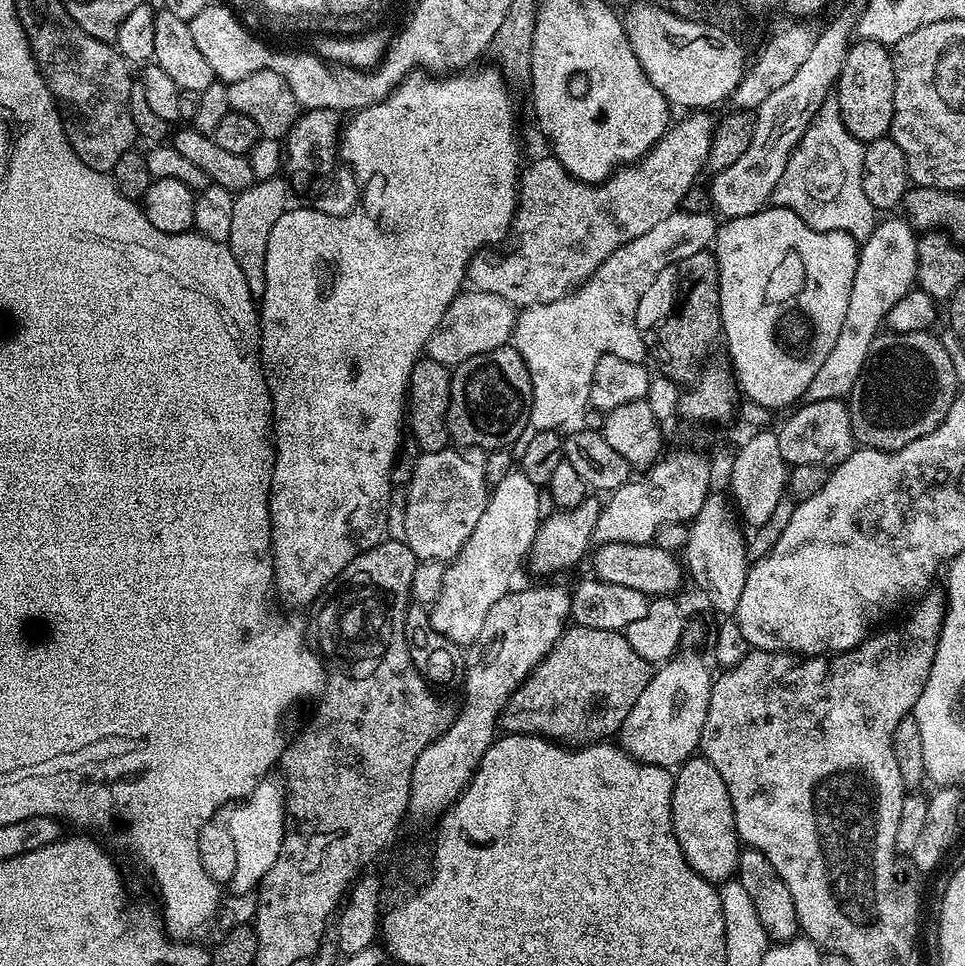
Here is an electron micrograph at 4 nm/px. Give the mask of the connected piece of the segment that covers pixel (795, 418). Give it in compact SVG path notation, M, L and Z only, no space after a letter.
M843 399L803 403L794 411L796 412L776 432L782 458L789 467L822 465L830 468L840 464L855 451L855 436L848 405Z

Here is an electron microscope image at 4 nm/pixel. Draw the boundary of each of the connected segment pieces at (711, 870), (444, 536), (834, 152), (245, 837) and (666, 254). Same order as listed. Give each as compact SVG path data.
M702 754L693 756L675 769L672 782L672 829L686 862L690 862L690 866L699 876L719 886L737 875L742 841L736 832L736 815L730 802L730 790L726 782L722 782L722 774L718 774L718 770L714 770L714 766Z
M449 446L437 452L425 452L417 458L416 469L410 478L404 497L404 525L406 534L403 541L414 550L417 561L438 560L451 562L459 554L463 544L474 531L474 526L486 510L490 485L486 474L486 462L488 457L485 449L465 448L461 450L456 446Z
M835 98L825 100L790 154L786 170L772 191L771 203L794 210L815 232L845 232L857 242L866 241L876 228L878 212L862 190L865 145L846 130Z
M272 776L264 777L240 805L232 819L231 833L236 849L236 869L228 881L228 888L236 896L251 895L268 873L283 843L285 829L285 791L283 783Z
M677 210L674 214L670 214L670 218L662 218L662 222L658 222L658 226L654 226L654 230L646 230L646 234L642 234L639 238L634 238L630 242L626 242L626 246L618 246L618 250L614 250L614 254L610 254L610 258L606 258L606 262L602 262L602 266L598 266L598 270L594 270L594 274L589 280L585 280L579 288L572 289L567 296L554 302L546 302L545 304L531 304L528 308L520 308L516 325L512 331L511 343L518 350L518 354L522 354L522 358L526 362L526 366L530 370L530 378L532 379L532 409L530 410L530 418L528 426L532 432L541 432L543 428L563 429L563 424L568 424L572 419L579 417L581 413L589 407L590 398L590 382L594 375L594 366L603 355L618 355L619 358L624 358L627 362L638 363L645 359L646 356L646 340L642 335L642 331L635 322L635 315L638 311L638 302L642 299L642 294L654 283L654 278L657 278L666 267L679 265L681 260L690 258L690 254L698 254L699 252L709 251L716 242L716 229L718 220L712 212L703 212L702 214L690 214L683 210Z

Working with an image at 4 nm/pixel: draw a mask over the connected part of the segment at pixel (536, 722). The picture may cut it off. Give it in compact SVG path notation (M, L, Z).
M581 624L565 627L557 644L514 690L501 711L499 727L508 734L542 736L565 746L607 741L619 733L622 722L626 722L626 714L634 710L634 702L638 702L642 690L646 690L653 671L653 665L634 651L623 632L594 630Z

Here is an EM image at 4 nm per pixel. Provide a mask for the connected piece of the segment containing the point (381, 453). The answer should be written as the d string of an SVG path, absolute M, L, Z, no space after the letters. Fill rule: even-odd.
M477 67L477 68L476 68L476 69L475 69L475 70L461 70L461 71L459 71L459 72L457 72L457 73L455 73L455 74L429 74L429 73L428 73L428 72L427 72L427 71L424 71L424 70L417 70L417 71L415 71L415 72L413 72L413 73L412 73L412 75L411 75L411 76L408 76L408 77L406 77L406 79L405 79L405 80L404 80L404 82L403 82L403 84L397 84L397 86L396 86L396 89L394 89L394 91L393 91L393 92L391 92L391 93L390 93L390 94L389 94L389 95L388 95L388 96L387 96L387 97L386 97L386 99L385 99L385 100L383 100L383 101L382 101L382 102L378 102L378 103L377 103L377 104L375 104L375 105L374 105L374 106L366 106L366 107L365 107L365 108L361 108L361 109L360 109L360 111L358 111L358 112L353 112L353 113L351 113L351 116L350 116L350 119L349 119L349 120L352 120L352 121L350 121L350 122L349 122L349 124L348 124L348 121L347 121L347 123L345 123L345 124L344 124L344 125L343 125L343 128L342 128L342 139L341 139L341 141L340 141L340 147L339 147L339 149L338 149L338 156L339 156L339 159L340 159L340 160L341 160L341 161L343 161L343 163L344 163L344 164L345 164L345 165L347 165L347 167L349 167L349 168L351 168L351 169L352 169L352 172L353 172L353 173L354 173L354 175L356 175L356 178L357 178L357 182L358 182L358 183L359 183L359 184L360 184L360 199L359 199L359 204L358 204L358 205L356 205L356 207L355 207L355 208L354 208L354 209L352 209L352 211L350 211L350 212L348 212L348 213L347 213L347 214L346 214L346 215L344 215L344 216L340 216L340 217L331 217L331 216L330 216L330 214L324 214L324 213L320 213L320 212L319 212L319 210L318 210L318 209L317 209L317 208L316 208L316 207L315 207L315 206L309 206L309 208L294 208L294 206L292 206L292 207L289 207L289 208L288 208L288 209L287 209L287 211L285 211L285 212L284 212L284 213L283 213L283 214L282 214L282 216L281 216L281 217L280 217L280 218L278 218L278 222L276 222L276 223L274 223L274 228L273 228L273 229L272 229L272 230L270 230L270 232L269 232L269 241L268 241L268 243L267 243L267 244L266 244L266 258L265 258L265 292L264 292L264 294L263 294L263 297L262 297L262 299L261 299L261 300L260 300L260 301L259 301L259 304L258 304L258 331L259 331L259 334L260 334L260 365L261 365L261 366L262 366L262 367L264 367L264 383L265 383L265 384L267 384L267 386L268 386L268 393L269 393L269 394L270 394L270 398L271 398L271 399L272 399L272 435L273 435L273 437L274 437L274 443L275 443L275 445L276 445L276 457L275 457L275 458L274 458L274 474L273 474L273 475L272 475L272 481L271 481L271 482L270 482L270 494L269 494L269 495L268 495L268 517L269 517L269 518L270 518L270 526L271 526L271 527L272 527L272 579L273 579L273 581L274 581L274 592L277 592L277 594L278 594L278 595L280 595L280 596L281 596L281 598L282 598L282 599L284 599L284 600L285 600L285 602L286 602L286 603L288 603L288 604L308 604L308 603L310 603L310 602L311 602L311 600L313 600L313 602L316 602L316 601L319 601L319 600L320 600L320 599L321 599L321 597L323 597L323 595L324 595L324 590L325 590L325 588L327 588L327 586L328 586L328 583L330 583L330 581L331 581L331 580L333 580L333 578L335 578L335 577L336 577L336 576L337 576L337 575L338 575L338 574L342 574L342 570L343 570L343 569L344 569L344 568L345 568L345 567L346 567L346 566L347 566L347 564L348 564L348 563L350 563L350 561L352 561L352 559L354 559L354 558L355 558L355 556L356 556L356 555L358 555L358 554L359 554L359 552L364 552L364 551L366 551L366 550L367 550L367 548L372 548L372 547L373 547L373 546L374 546L374 545L376 545L376 544L378 544L378 543L381 543L381 541L383 541L383 540L384 540L384 539L385 539L385 536L386 536L386 533L387 533L387 531L388 531L388 527L387 527L387 526L386 526L386 518L387 518L387 517L388 517L388 507L389 507L389 506L390 506L390 494L391 494L391 493L392 493L392 489L393 489L393 485L392 485L392 482L391 482L391 470L392 470L392 466L393 466L393 464L394 464L394 463L395 463L395 461L396 461L396 459L397 459L397 455L398 455L398 449L399 449L399 448L400 448L400 447L401 447L401 444L402 444L402 437L401 437L401 438L400 438L400 428L401 428L401 432L402 432L402 425L403 425L403 424L404 424L404 423L405 423L405 420L406 420L406 397L407 397L407 395L408 395L408 379L409 379L409 378L410 378L410 374L411 374L411 373L412 373L412 371L413 371L413 370L414 370L414 366L415 366L415 365L416 365L416 363L418 363L418 361L420 361L420 359L421 359L421 358L422 358L422 357L423 357L423 356L424 356L424 355L425 355L425 352L426 352L426 349L427 349L427 346L428 346L428 340L429 340L429 339L430 339L430 337L432 337L432 334L433 334L433 332L434 332L434 330L435 330L435 329L436 329L436 327L438 327L438 325L440 325L440 322L441 322L441 320L442 320L442 318L443 318L443 317L444 317L444 315L445 315L445 314L446 314L446 310L447 310L447 309L448 309L448 307L449 307L449 306L450 306L450 302L454 302L454 298L455 298L455 297L456 297L456 296L458 296L458 295L460 295L460 293L461 293L461 291L462 291L462 289L463 289L463 288L464 288L464 287L465 287L465 284L466 284L466 277L467 277L467 275L468 275L468 263L469 263L469 262L470 262L470 261L472 261L472 260L473 260L473 259L474 259L474 257L475 257L475 256L476 256L476 253L477 253L477 252L479 252L479 251L481 251L481 249L484 249L484 250L488 250L488 249L491 249L491 248L492 248L492 247L493 247L493 246L500 246L500 245L503 245L503 244L504 244L504 243L505 243L505 241L507 241L507 239L508 239L508 237L509 237L509 235L510 235L510 233L511 233L511 230L512 230L512 220L513 220L513 218L514 218L514 217L516 217L516 202L517 202L517 200L519 200L519 199L520 199L520 174L521 174L521 171L522 171L522 163L521 163L521 164L520 164L520 140L519 140L519 138L518 138L518 137L516 137L516 104L515 104L515 102L514 102L514 101L512 101L512 92L511 92L511 90L510 90L510 89L508 89L508 87L510 87L510 84L509 84L509 81L508 81L508 80L507 80L507 79L505 79L505 77L504 77L504 76L503 76L503 75L501 75L501 73L500 73L500 72L499 72L499 71L497 71L497 69L496 69L496 68L495 68L495 67L492 67L492 68L493 68L493 69L492 69L492 68L480 68L480 69L479 69L479 68L480 68L480 67Z

